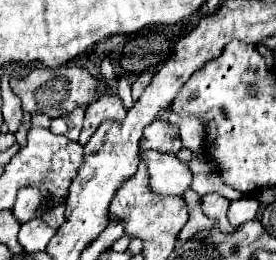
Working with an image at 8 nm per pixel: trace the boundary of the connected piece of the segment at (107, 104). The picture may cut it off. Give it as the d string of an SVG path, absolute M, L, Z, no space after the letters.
M105 94L97 102L91 102L85 112L85 124L79 136L79 144L85 146L103 120L123 120L125 114L127 108L123 106L123 100L117 94Z

